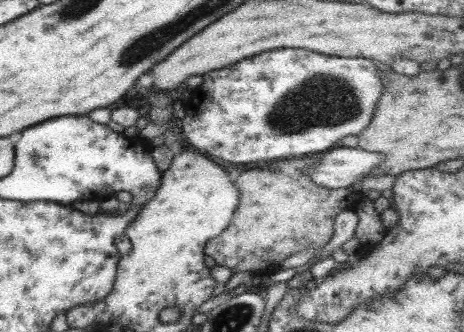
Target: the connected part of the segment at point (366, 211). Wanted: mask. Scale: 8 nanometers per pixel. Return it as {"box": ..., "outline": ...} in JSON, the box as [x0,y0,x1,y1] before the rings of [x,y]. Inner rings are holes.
{"box":[352,196,385,245],"outline":[[[362,196],[352,211],[358,216],[353,236],[360,244],[375,245],[383,238],[385,228],[380,221],[380,214],[374,209],[373,201]]]}

